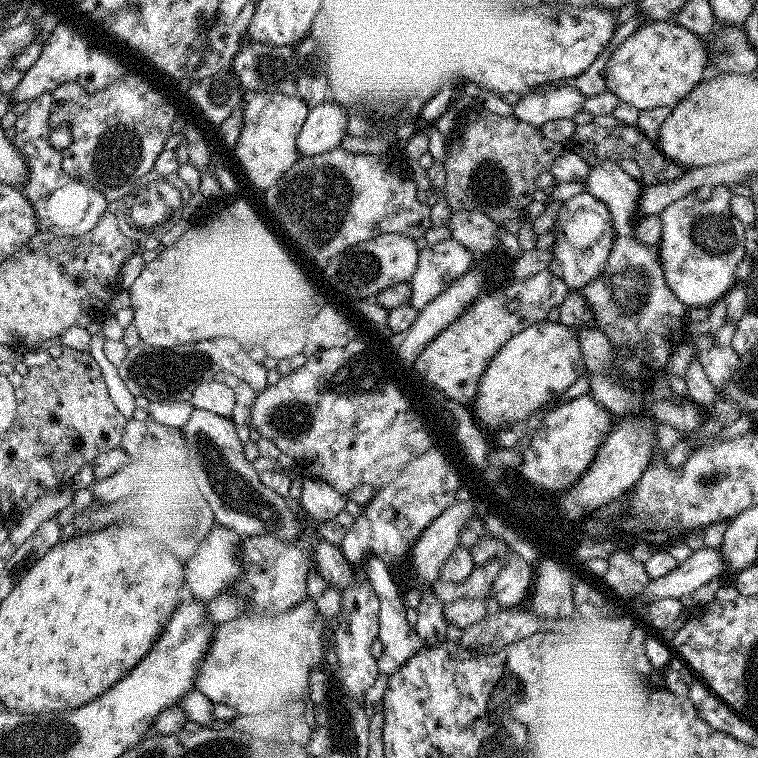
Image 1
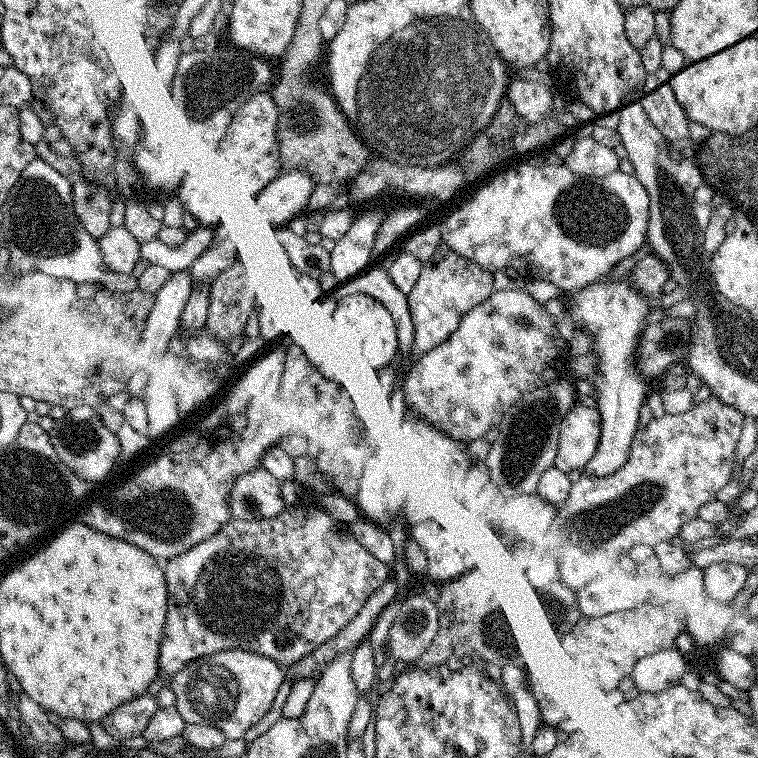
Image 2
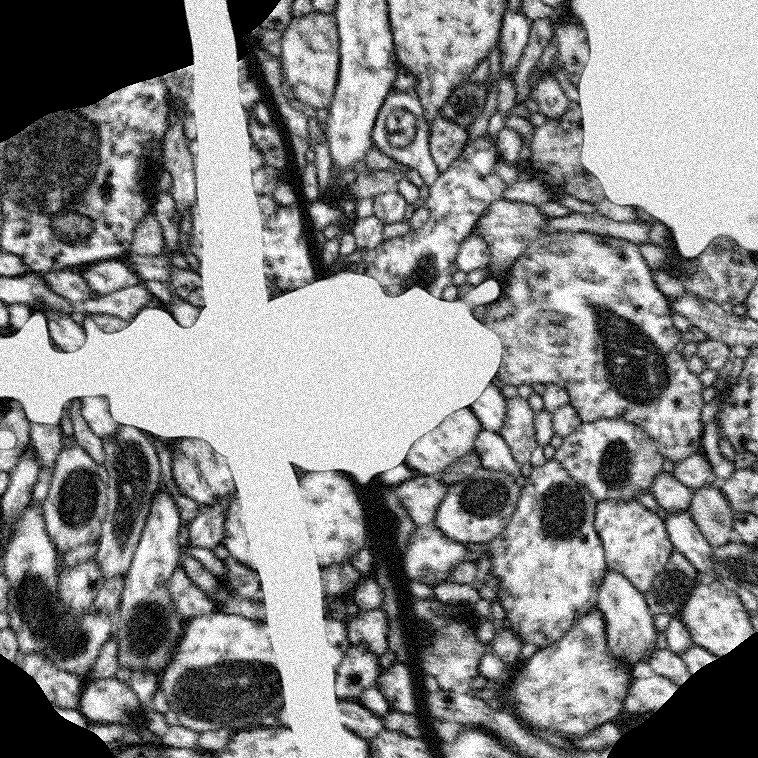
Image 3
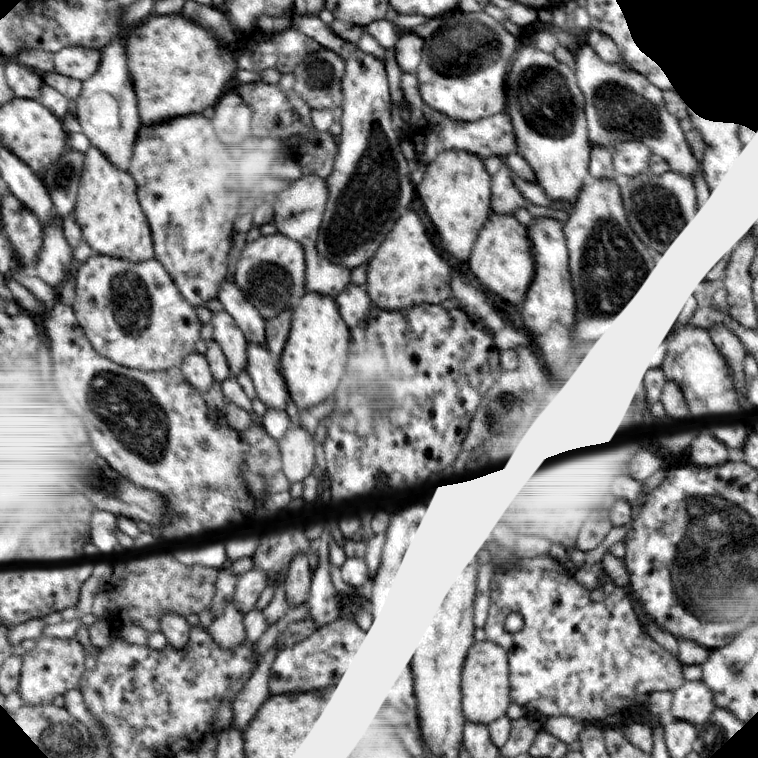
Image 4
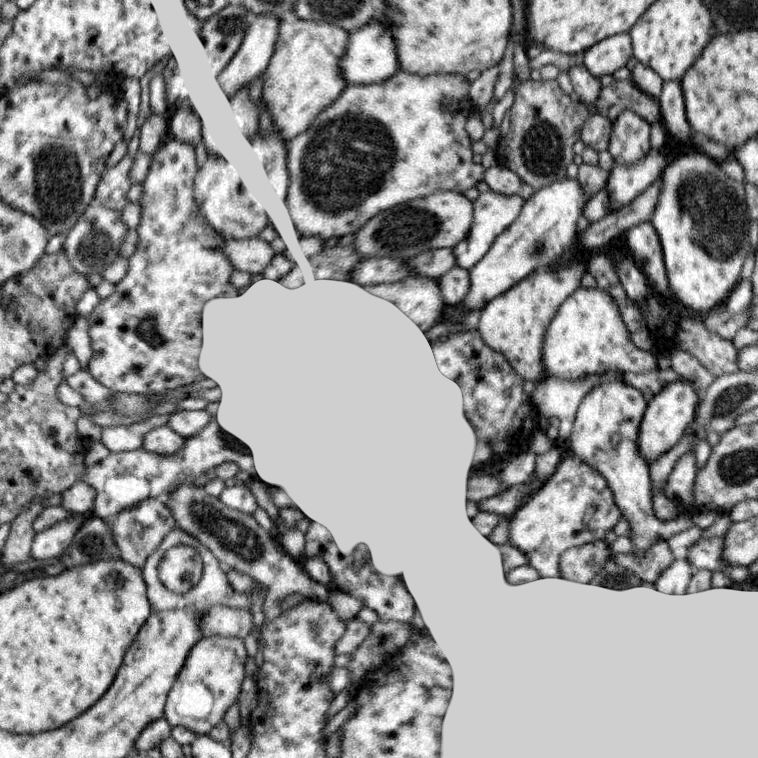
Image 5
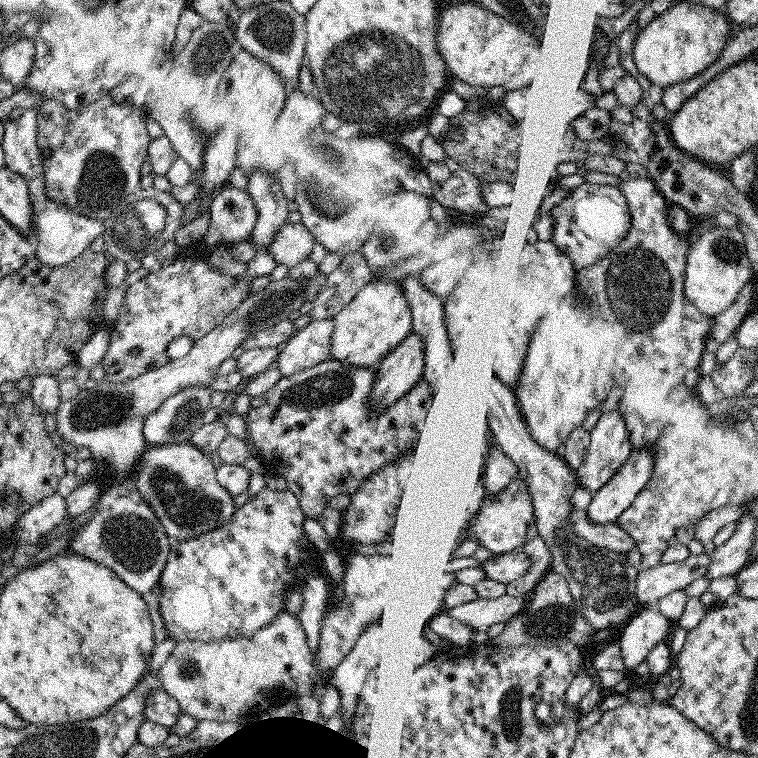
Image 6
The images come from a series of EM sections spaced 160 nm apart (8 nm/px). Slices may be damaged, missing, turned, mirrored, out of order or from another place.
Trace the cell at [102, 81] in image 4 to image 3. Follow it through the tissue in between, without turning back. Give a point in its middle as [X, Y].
[631, 635]

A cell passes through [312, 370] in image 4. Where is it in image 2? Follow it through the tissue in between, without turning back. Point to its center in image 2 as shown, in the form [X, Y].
[369, 334]

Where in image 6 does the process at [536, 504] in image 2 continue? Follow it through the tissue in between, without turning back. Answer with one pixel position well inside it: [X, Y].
[608, 504]

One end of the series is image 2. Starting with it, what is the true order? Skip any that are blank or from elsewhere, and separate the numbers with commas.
2, 6, 1, 5, 3, 4

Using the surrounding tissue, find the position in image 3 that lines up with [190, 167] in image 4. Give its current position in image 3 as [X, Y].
[557, 600]

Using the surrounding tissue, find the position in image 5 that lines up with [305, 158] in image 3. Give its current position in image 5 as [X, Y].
[275, 608]

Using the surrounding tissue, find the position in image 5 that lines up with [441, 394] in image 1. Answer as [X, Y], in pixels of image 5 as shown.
[501, 363]

